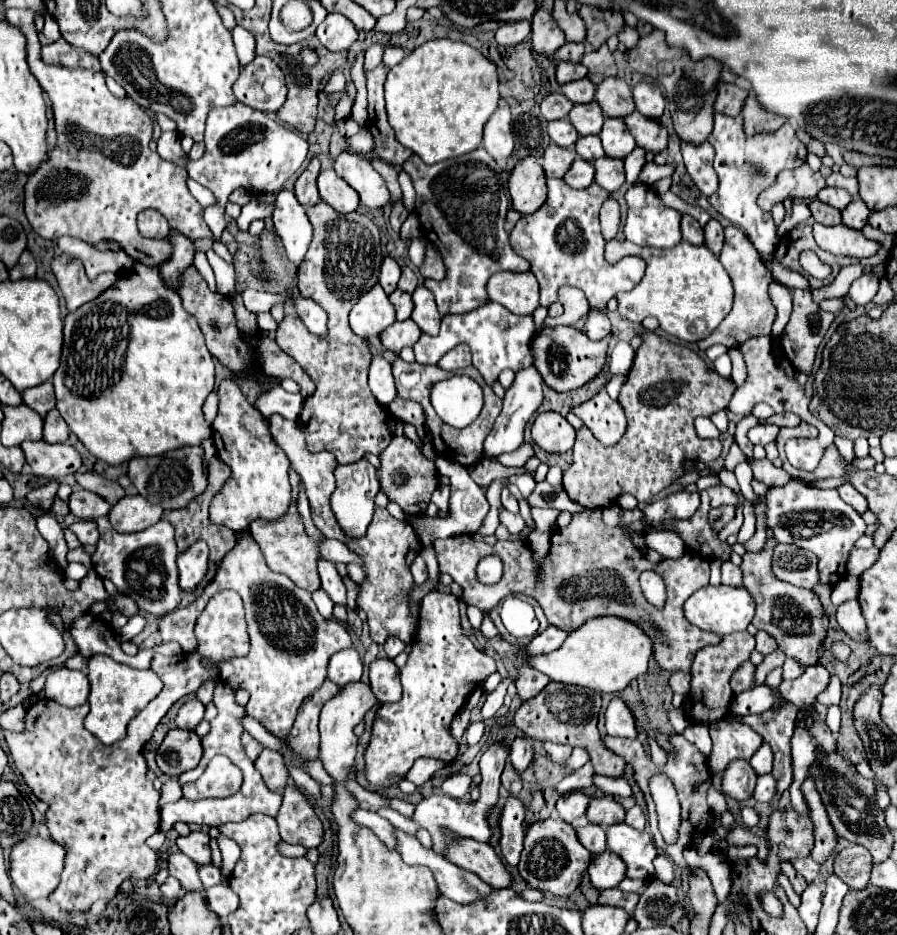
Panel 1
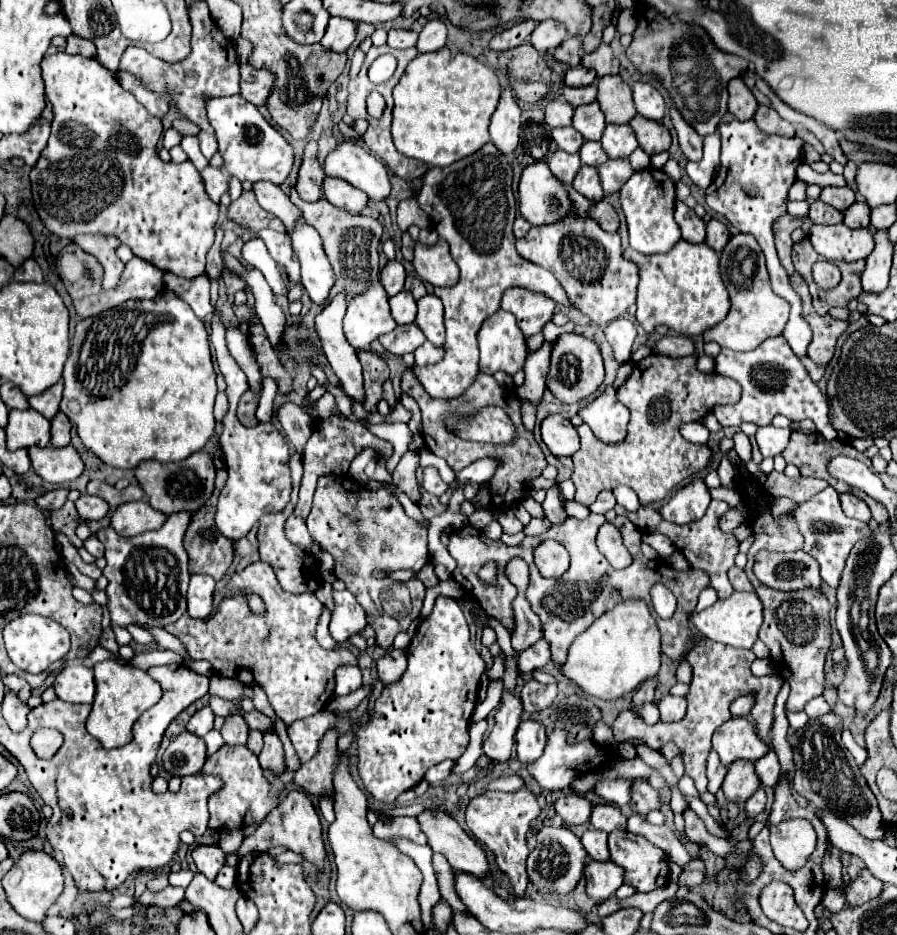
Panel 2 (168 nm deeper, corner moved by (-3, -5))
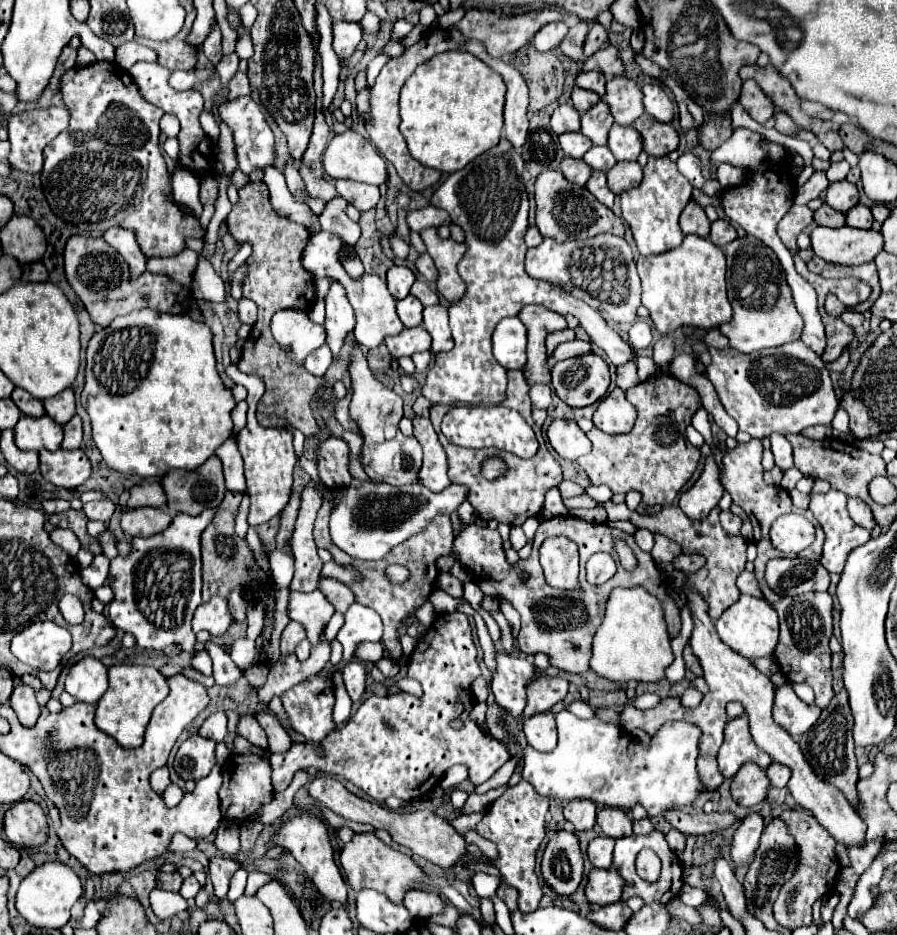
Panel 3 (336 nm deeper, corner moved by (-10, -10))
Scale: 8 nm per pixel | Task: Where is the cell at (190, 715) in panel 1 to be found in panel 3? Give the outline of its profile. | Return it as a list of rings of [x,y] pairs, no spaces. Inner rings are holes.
[[[217,711],[211,717],[207,717],[205,723],[199,729],[199,735],[205,737],[205,739],[217,741],[217,743],[223,741],[225,735],[227,735],[227,715],[225,715],[225,711]]]

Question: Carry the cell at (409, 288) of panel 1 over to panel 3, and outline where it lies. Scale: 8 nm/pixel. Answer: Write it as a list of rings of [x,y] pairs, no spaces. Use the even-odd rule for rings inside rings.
[[[417,279],[415,283],[413,283],[413,289],[411,289],[411,295],[415,295],[425,307],[429,307],[429,305],[435,305],[435,303],[439,303],[439,297],[429,289],[429,285],[423,281],[423,279]]]

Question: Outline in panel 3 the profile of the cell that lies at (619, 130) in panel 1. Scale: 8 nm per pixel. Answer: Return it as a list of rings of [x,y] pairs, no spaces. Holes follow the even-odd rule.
[[[615,123],[609,133],[609,149],[613,151],[617,161],[637,161],[643,149],[643,141],[633,127],[623,127]]]

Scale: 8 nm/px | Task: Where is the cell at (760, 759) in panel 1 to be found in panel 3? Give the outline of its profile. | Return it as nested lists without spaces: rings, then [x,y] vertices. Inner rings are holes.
[[[771,763],[769,769],[767,769],[767,777],[769,777],[769,781],[771,781],[771,785],[773,785],[775,789],[783,789],[783,787],[787,785],[789,777],[791,777],[791,771],[789,771],[789,767],[785,767],[785,765]]]

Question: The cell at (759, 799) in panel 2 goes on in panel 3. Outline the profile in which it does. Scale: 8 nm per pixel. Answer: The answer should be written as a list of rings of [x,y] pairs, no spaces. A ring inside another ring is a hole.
[[[761,813],[747,815],[747,819],[737,827],[733,841],[731,841],[731,861],[735,863],[735,867],[751,865],[755,851],[759,847],[763,827],[765,827],[765,823],[763,823]]]

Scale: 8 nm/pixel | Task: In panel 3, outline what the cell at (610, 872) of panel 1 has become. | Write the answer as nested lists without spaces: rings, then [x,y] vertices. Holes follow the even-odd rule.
[[[615,867],[609,869],[591,869],[589,881],[585,887],[585,895],[591,905],[611,905],[621,899],[623,879],[615,873]]]

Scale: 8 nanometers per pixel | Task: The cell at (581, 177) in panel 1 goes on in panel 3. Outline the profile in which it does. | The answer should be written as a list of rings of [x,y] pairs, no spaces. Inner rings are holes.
[[[593,171],[593,175],[591,175],[591,179],[587,181],[587,185],[585,185],[603,205],[607,205],[607,207],[613,207],[613,199],[615,199],[615,193],[607,187],[607,177],[605,177],[605,173],[603,171]]]

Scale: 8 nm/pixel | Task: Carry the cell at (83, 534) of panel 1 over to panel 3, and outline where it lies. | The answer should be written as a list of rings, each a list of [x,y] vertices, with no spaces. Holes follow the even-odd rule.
[[[97,555],[93,563],[81,571],[81,579],[87,587],[99,589],[105,583],[107,573],[109,573],[109,559],[105,555]]]

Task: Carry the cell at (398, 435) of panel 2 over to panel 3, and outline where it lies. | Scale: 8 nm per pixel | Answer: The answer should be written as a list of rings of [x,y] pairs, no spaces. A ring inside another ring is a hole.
[[[317,299],[308,311],[309,318],[315,323],[324,323],[325,320],[325,299]]]

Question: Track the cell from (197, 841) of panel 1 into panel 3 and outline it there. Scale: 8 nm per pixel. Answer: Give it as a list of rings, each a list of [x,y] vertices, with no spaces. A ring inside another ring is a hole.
[[[213,857],[209,863],[209,879],[213,883],[213,893],[217,899],[225,899],[227,897],[227,889],[229,889],[229,881],[233,877],[233,873],[241,867],[241,863],[237,859],[231,857]]]

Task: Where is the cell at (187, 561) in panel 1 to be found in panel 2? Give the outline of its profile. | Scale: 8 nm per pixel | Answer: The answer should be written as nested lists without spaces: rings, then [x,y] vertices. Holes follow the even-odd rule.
[[[204,574],[190,576],[188,614],[192,618],[208,618],[212,614],[212,592],[214,592],[212,576],[204,576]]]

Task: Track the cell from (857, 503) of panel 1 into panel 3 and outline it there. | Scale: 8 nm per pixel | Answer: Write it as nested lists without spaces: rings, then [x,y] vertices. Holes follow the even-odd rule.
[[[849,499],[849,515],[851,519],[865,527],[867,531],[871,531],[875,527],[875,519],[873,519],[873,513],[869,509],[869,505],[865,501],[859,501],[859,499]]]

